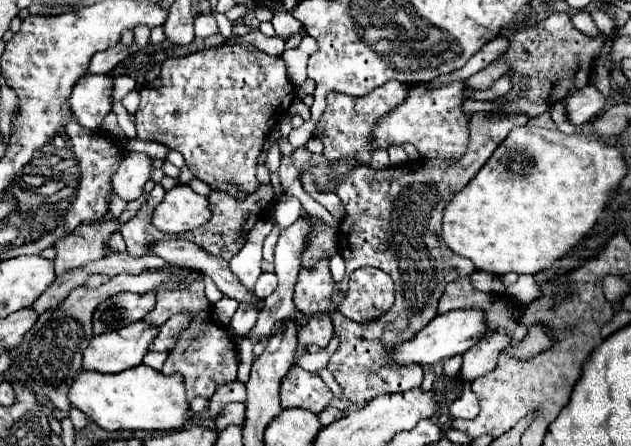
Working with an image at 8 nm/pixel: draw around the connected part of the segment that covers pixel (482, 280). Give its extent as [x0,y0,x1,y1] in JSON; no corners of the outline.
[471,271,505,295]

